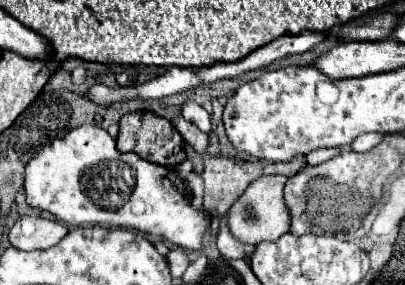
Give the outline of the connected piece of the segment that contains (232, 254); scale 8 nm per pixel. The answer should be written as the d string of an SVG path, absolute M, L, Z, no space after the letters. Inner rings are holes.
M221 217L221 229L219 229L219 237L217 237L217 249L219 249L219 253L226 260L236 260L239 257L245 257L247 253L251 255L253 253L253 245L243 245L243 243L239 243L229 231L227 231L227 225L225 225L225 221L223 221L223 217Z

